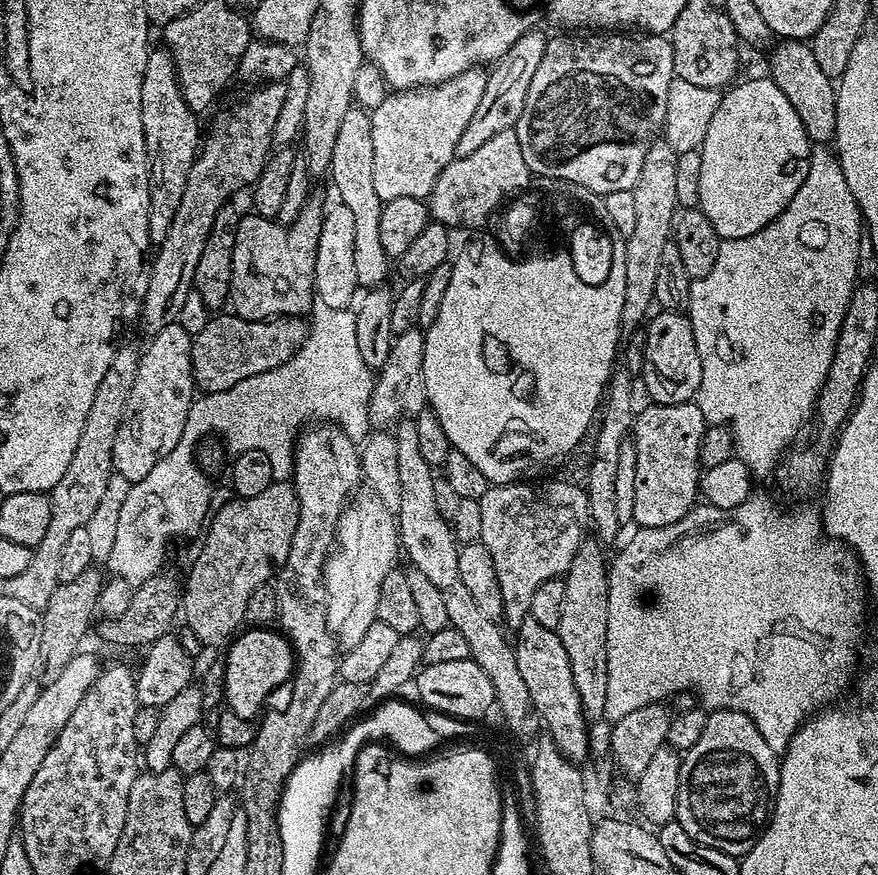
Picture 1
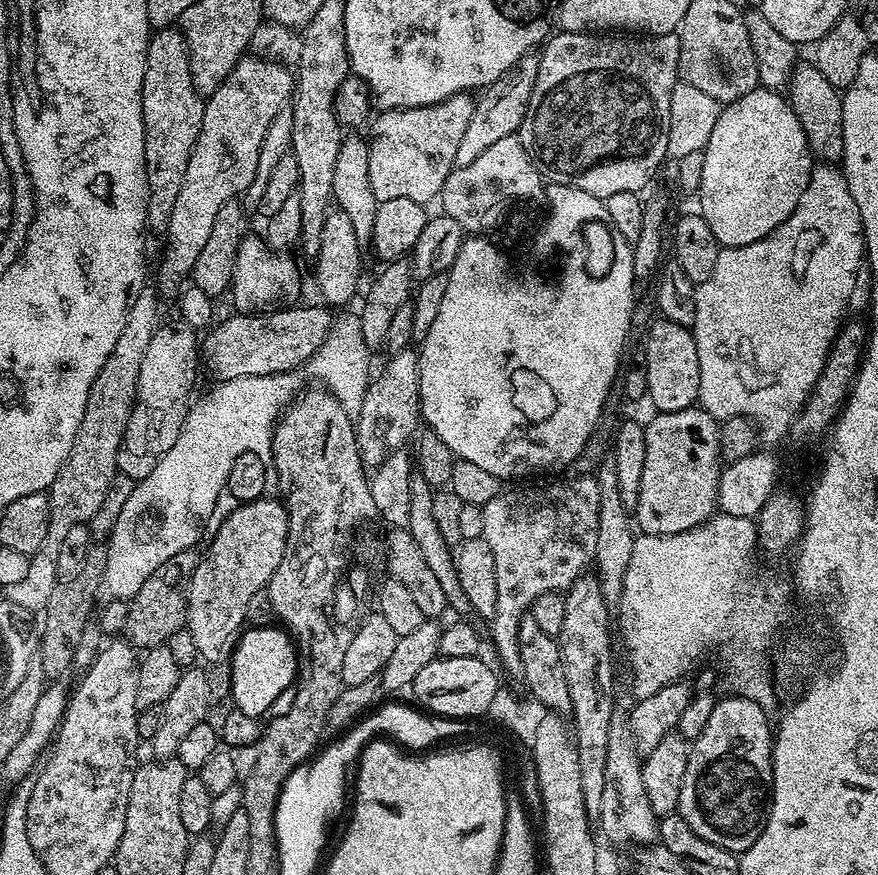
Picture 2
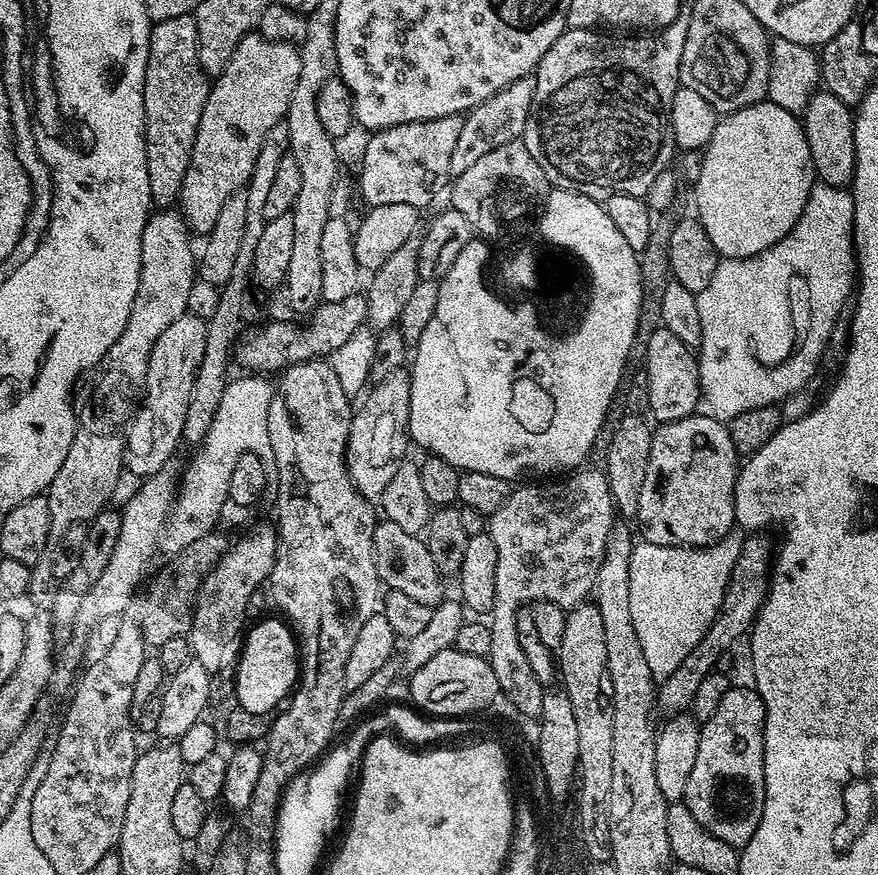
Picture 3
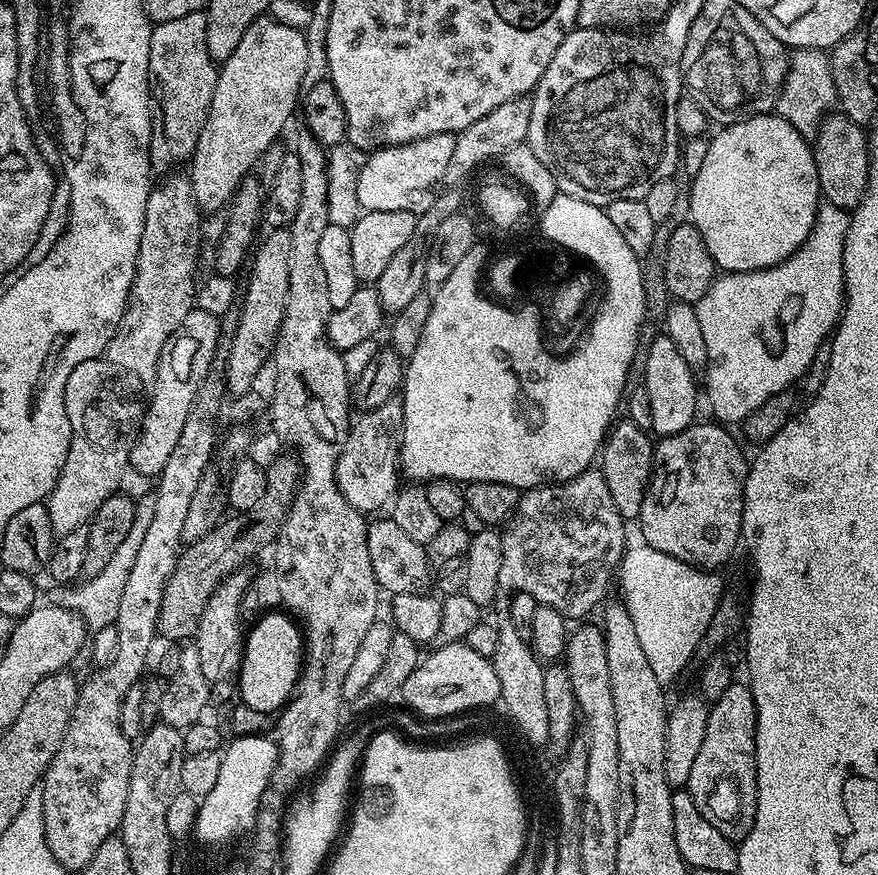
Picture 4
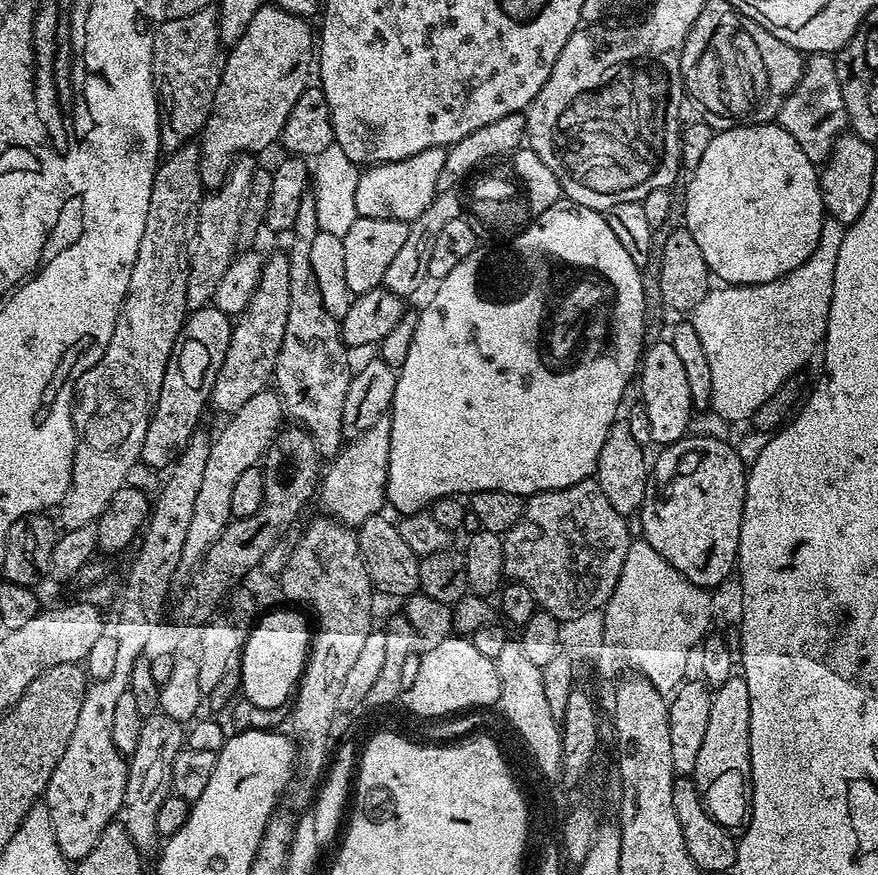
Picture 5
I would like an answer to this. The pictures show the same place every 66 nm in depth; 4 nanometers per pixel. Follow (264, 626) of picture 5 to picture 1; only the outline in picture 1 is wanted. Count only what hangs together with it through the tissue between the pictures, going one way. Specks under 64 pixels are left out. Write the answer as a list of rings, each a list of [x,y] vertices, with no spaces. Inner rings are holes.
[[[255,626],[247,630],[249,632],[241,631],[227,645],[228,656],[223,657],[225,664],[223,703],[227,711],[255,721],[265,711],[264,703],[267,702],[268,695],[275,688],[280,688],[283,684],[285,687],[289,683],[294,672],[294,653],[288,637],[279,631]]]

